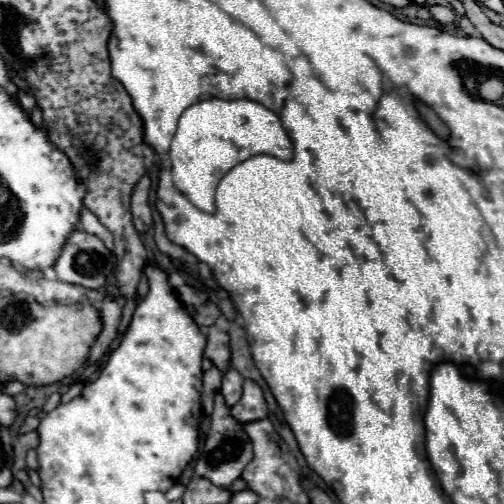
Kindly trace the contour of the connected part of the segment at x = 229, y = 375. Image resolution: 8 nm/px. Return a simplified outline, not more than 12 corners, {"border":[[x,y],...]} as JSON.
{"border":[[228,369],[220,393],[228,407],[242,395],[242,375]]}

